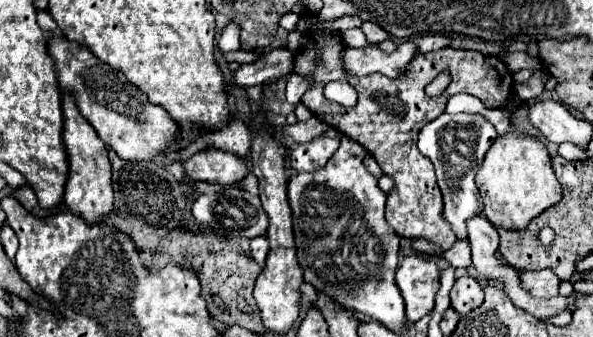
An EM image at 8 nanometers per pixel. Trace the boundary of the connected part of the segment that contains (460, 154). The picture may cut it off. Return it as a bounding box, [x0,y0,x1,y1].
[417,113,497,239]

